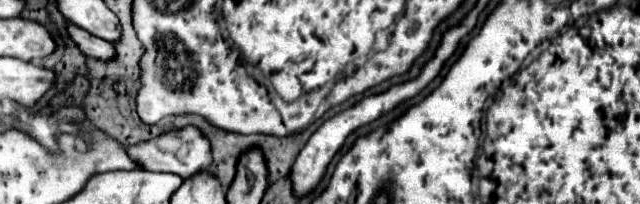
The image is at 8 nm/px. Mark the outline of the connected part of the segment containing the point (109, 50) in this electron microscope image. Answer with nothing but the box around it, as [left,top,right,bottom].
[69,26,113,60]

